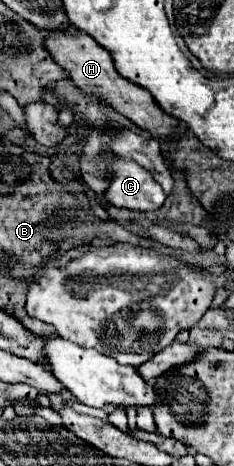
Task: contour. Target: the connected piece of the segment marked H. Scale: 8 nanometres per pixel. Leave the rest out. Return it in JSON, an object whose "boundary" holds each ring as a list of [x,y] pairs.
{"boundary":[[[75,27],[61,29],[57,33],[55,31],[45,31],[45,33],[47,33],[47,37],[43,41],[43,47],[49,51],[53,61],[57,61],[57,65],[61,65],[69,73],[71,81],[81,91],[101,97],[105,103],[109,103],[113,109],[123,113],[135,125],[139,125],[141,129],[149,129],[153,133],[153,137],[165,139],[165,137],[169,137],[169,133],[175,133],[175,127],[179,125],[179,121],[175,117],[167,115],[163,109],[159,109],[159,105],[147,93],[147,89],[133,85],[129,79],[121,77],[113,65],[111,55],[101,45],[97,45],[97,41],[93,37],[85,35],[83,31],[79,31]]]}

